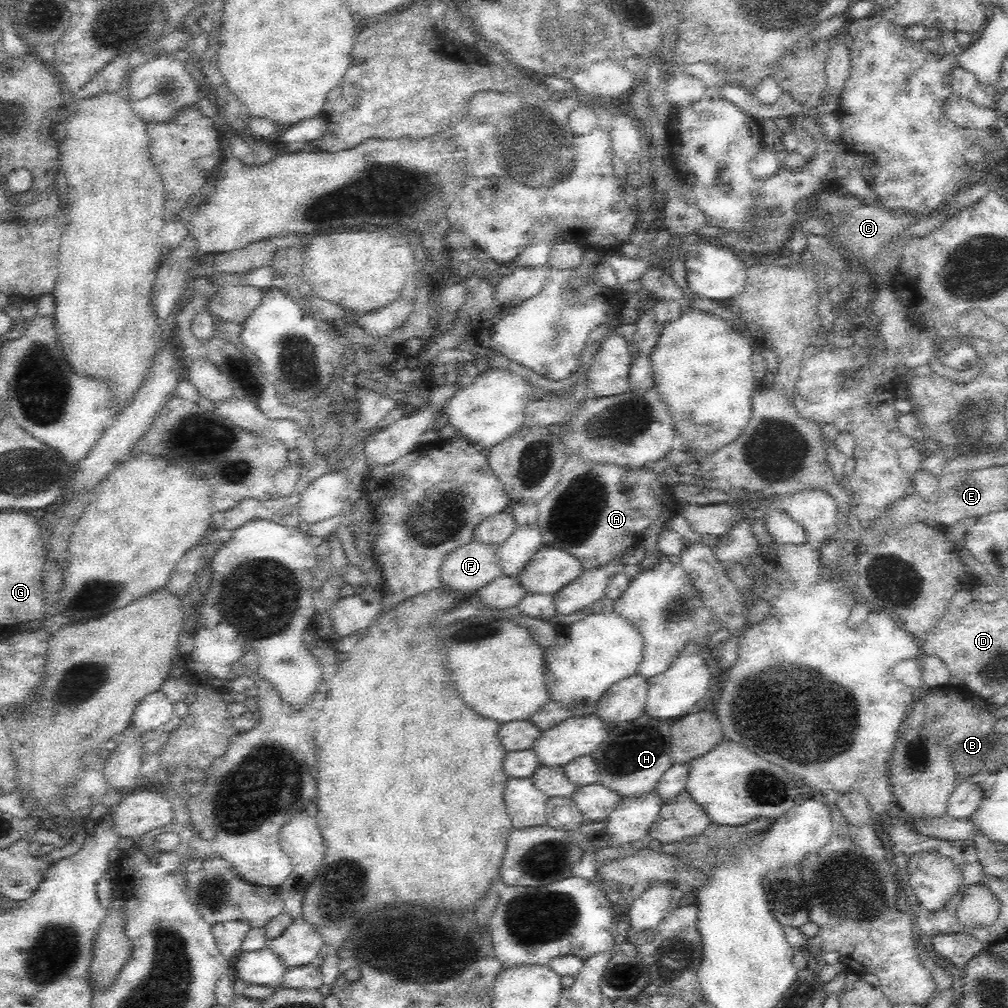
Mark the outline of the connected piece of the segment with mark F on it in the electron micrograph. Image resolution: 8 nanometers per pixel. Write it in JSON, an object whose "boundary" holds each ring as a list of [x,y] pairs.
{"boundary":[[[472,540],[469,544],[452,550],[444,557],[440,565],[439,574],[443,587],[463,596],[467,592],[481,590],[487,583],[493,582],[498,576],[501,576],[500,565],[498,565],[498,548],[496,544],[488,546]]]}

